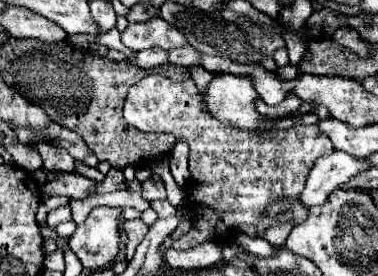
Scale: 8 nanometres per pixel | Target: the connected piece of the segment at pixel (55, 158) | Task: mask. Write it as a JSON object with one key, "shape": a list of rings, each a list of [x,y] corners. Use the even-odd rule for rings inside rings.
{"shape":[[[46,142],[38,144],[38,152],[42,156],[42,166],[48,170],[56,170],[56,172],[74,172],[74,158],[60,148],[54,148]]]}

